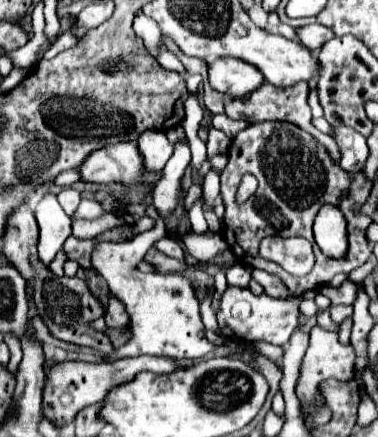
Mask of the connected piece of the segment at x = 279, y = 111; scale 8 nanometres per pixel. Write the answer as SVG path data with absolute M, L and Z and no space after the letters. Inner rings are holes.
M264 82L260 86L260 90L254 90L254 94L248 94L246 98L232 98L226 102L224 110L226 110L226 116L232 118L232 120L246 120L246 122L264 122L264 120L284 120L284 122L292 122L296 124L298 128L306 130L308 134L312 134L324 148L326 152L330 154L332 162L334 164L340 164L340 148L338 144L334 142L334 138L318 132L314 126L312 126L312 114L310 114L310 108L308 108L308 84L306 82L298 82L298 86L290 86L290 88L276 88L276 86L270 86L270 82Z

